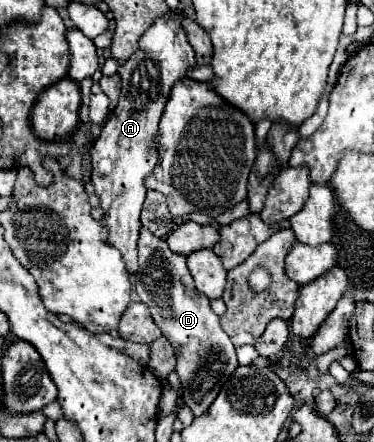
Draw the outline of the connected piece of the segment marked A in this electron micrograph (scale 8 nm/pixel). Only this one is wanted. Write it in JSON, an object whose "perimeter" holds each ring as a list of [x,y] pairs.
{"perimeter":[[[159,18],[153,20],[153,24],[149,26],[149,30],[141,36],[139,40],[139,54],[129,56],[119,68],[117,74],[121,76],[121,98],[117,104],[115,114],[111,114],[107,118],[107,122],[103,124],[101,136],[95,140],[93,150],[91,150],[91,162],[93,162],[93,172],[91,172],[91,182],[95,186],[95,194],[99,196],[99,206],[103,208],[103,226],[107,228],[107,238],[105,242],[109,246],[115,246],[121,254],[123,254],[123,262],[127,266],[129,274],[137,272],[137,238],[139,238],[139,230],[141,230],[141,206],[147,194],[145,188],[145,178],[153,172],[155,164],[157,164],[157,126],[159,126],[159,118],[163,114],[163,108],[167,104],[171,86],[187,76],[187,68],[195,66],[195,50],[189,44],[189,40],[159,40],[159,34],[155,34],[155,24],[159,24]]]}

